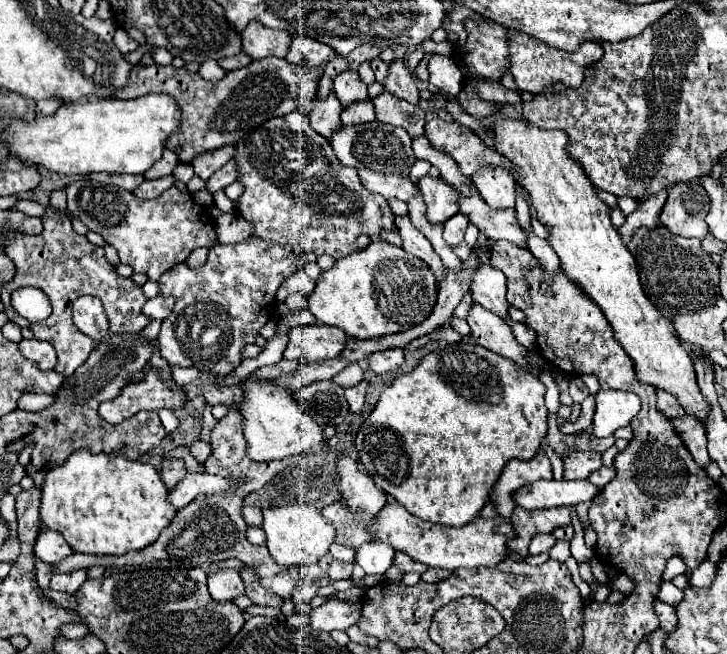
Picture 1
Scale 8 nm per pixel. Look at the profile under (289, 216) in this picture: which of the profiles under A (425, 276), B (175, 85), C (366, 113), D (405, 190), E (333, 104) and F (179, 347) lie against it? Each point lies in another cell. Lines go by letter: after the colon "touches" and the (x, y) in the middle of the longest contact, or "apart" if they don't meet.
A: touches (348, 254)
B: touches (264, 122)
C: apart
D: touches (356, 172)
E: touches (315, 130)
F: touches (277, 244)

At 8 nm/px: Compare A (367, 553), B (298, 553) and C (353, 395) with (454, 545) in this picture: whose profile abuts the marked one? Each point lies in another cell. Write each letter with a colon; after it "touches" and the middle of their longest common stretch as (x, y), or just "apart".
A: touches (379, 540)
B: touches (331, 524)
C: apart

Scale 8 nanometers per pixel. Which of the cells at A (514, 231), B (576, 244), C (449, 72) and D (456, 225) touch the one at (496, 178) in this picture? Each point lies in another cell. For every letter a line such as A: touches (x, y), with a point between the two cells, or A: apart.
A: touches (486, 202)
B: touches (513, 176)
C: apart
D: apart

